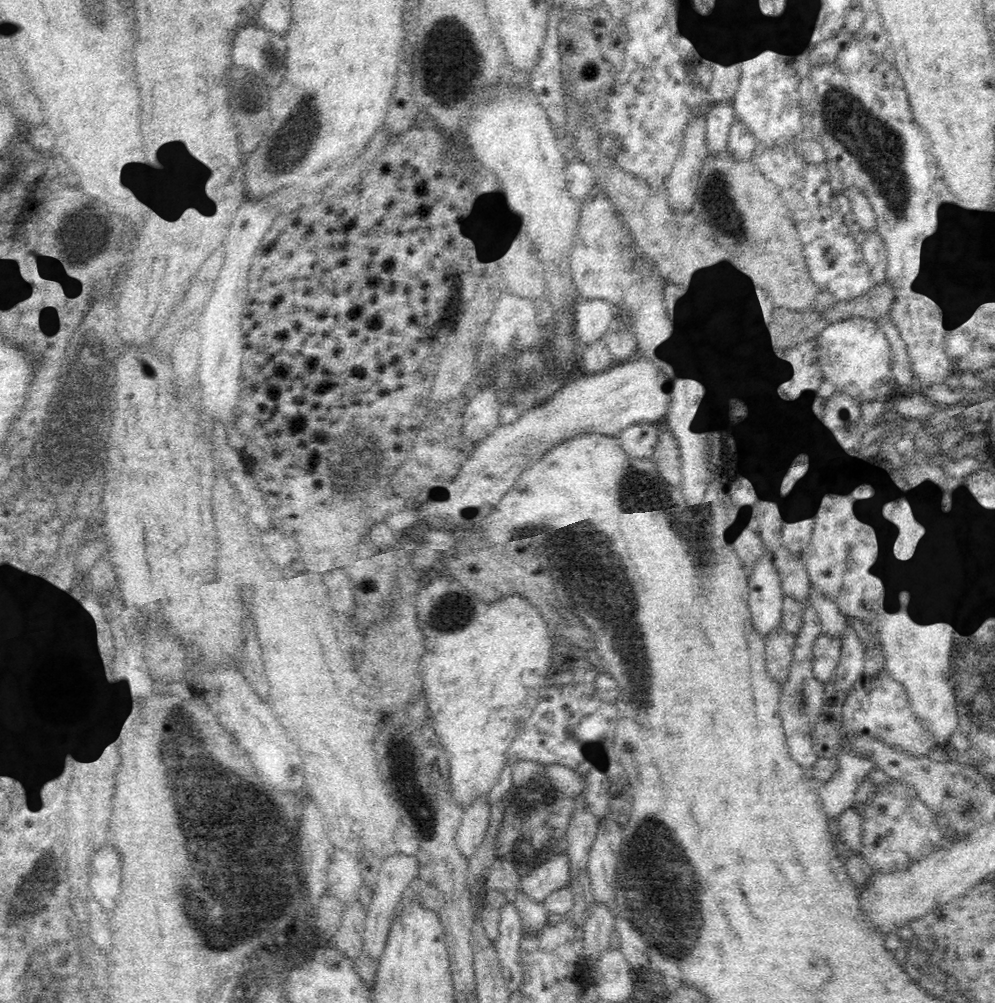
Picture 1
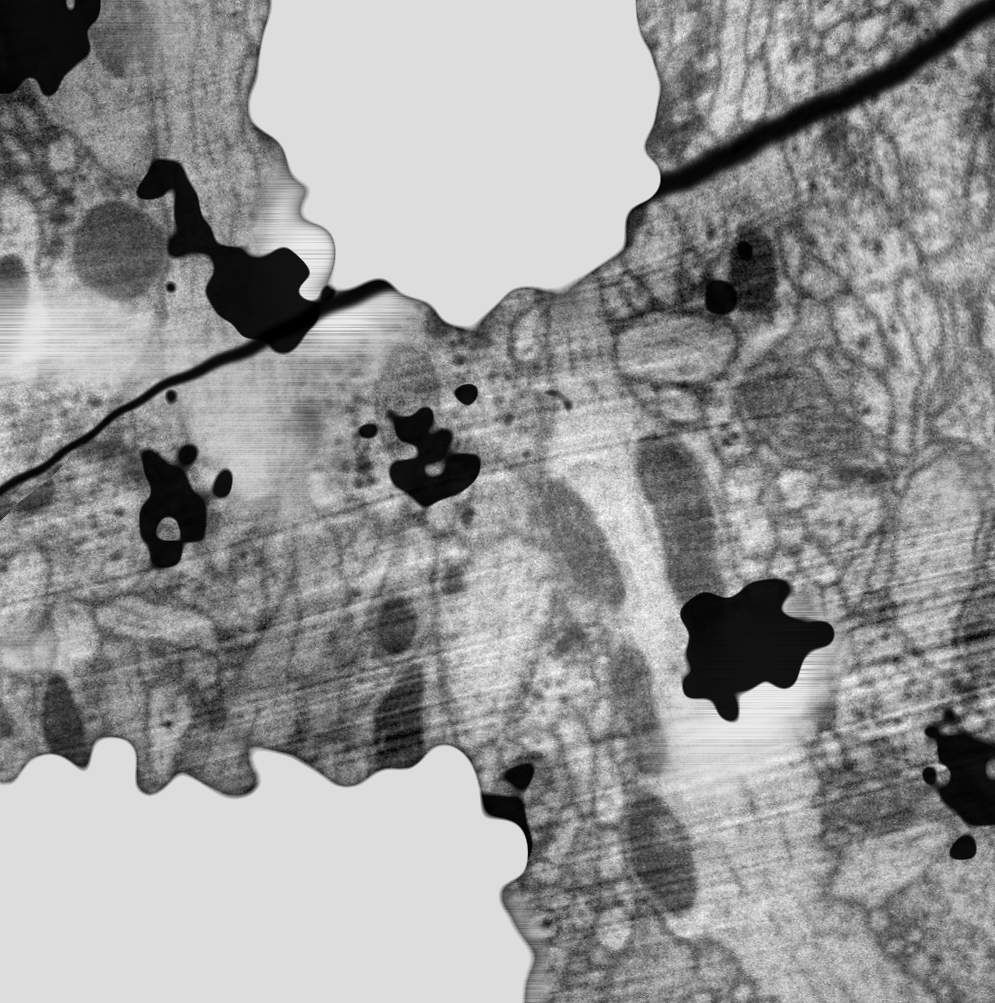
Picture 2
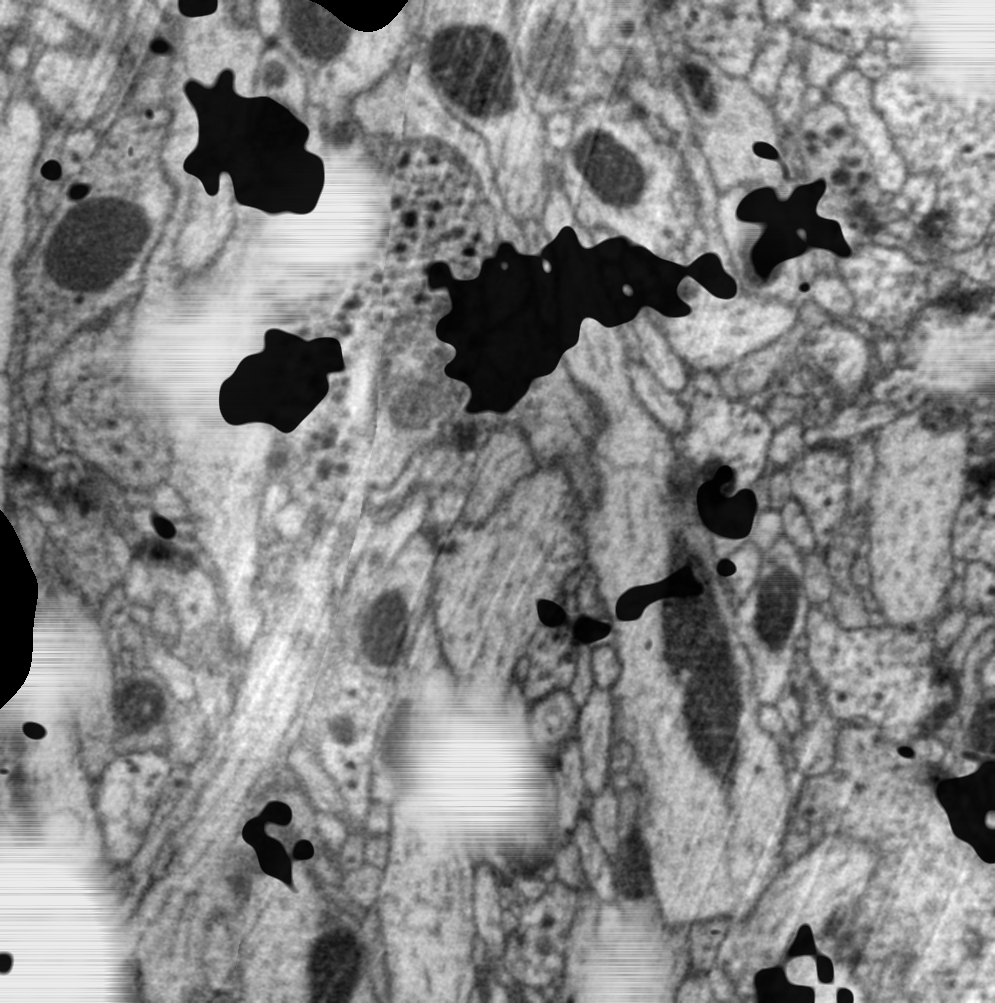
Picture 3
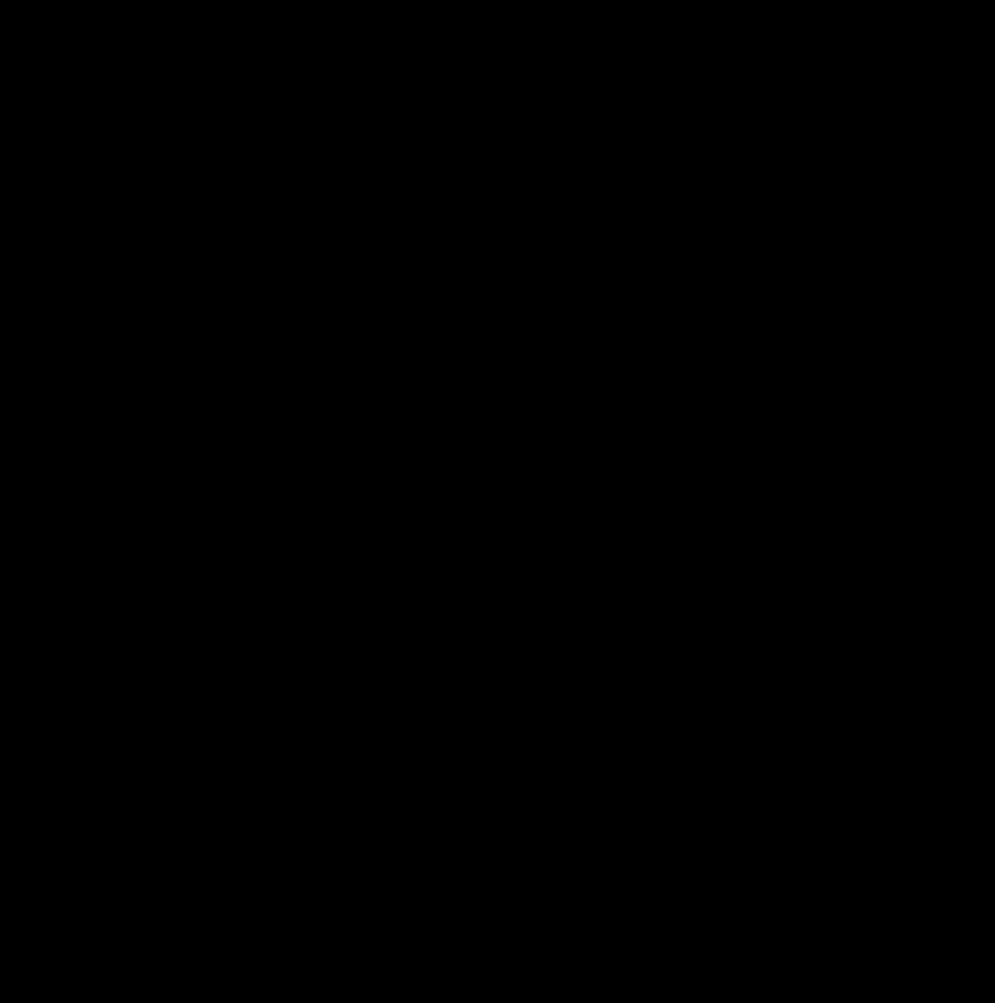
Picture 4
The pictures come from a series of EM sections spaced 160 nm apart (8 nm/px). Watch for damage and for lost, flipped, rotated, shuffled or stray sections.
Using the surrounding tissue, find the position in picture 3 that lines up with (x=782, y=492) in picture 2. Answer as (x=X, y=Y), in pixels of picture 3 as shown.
(x=767, y=474)

